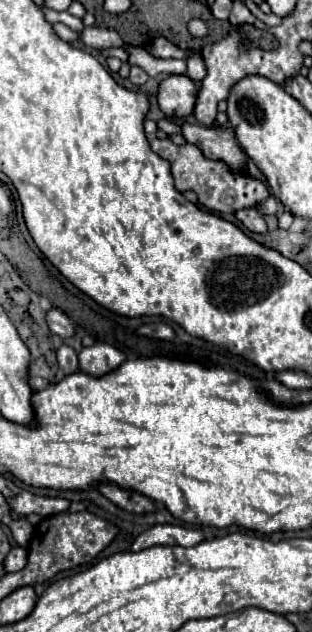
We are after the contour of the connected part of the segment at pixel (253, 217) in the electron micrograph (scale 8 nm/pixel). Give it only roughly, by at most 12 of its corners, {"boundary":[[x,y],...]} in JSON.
{"boundary":[[241,209],[235,217],[253,233],[265,233],[267,223],[255,209]]}

